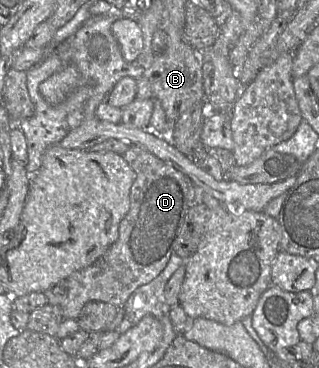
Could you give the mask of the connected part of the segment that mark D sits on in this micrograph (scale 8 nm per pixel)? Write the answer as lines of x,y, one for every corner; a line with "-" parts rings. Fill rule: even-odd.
131,145
122,156
135,173
129,194
129,210
119,223
116,241
108,250
91,265
74,271
65,280
67,296
60,305
63,319
77,319
82,307
89,301
101,301
121,307
136,288
154,279
166,266
184,215
194,202
196,188
192,181
145,148

